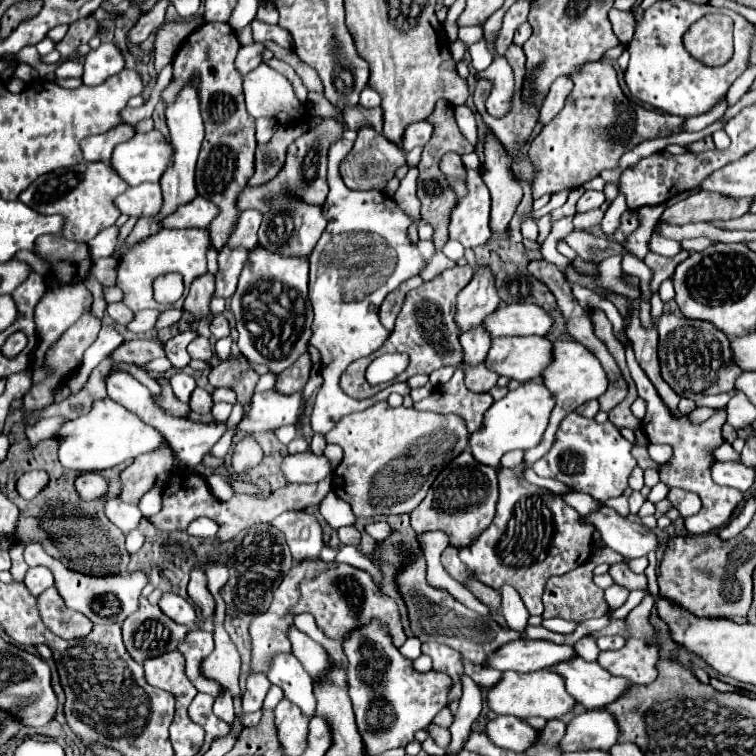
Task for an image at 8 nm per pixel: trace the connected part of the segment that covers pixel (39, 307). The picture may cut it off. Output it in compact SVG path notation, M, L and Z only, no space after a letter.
M68 284L46 290L34 308L36 330L40 336L40 344L34 352L34 368L42 366L50 344L54 344L66 332L66 328L78 320L78 314L82 314L90 302L92 296L84 284Z

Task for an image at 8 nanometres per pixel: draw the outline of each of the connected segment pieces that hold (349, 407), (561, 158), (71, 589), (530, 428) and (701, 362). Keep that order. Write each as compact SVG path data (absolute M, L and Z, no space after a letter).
M332 142L328 150L328 198L322 214L328 222L318 246L312 250L310 262L310 302L314 308L314 338L310 340L322 352L324 384L316 394L312 410L314 432L330 432L340 418L352 412L370 408L376 402L386 401L390 394L410 394L407 382L394 382L373 397L354 400L346 396L338 384L346 366L362 356L376 352L390 336L378 320L378 304L396 290L404 280L418 276L426 262L434 256L430 240L412 242L408 228L412 218L396 206L396 202L378 190L350 190L340 174L338 162L350 152L352 142Z
M590 62L590 66L584 66L580 72L570 76L574 80L574 90L568 94L564 108L540 130L540 134L530 142L530 158L538 166L538 174L534 180L532 194L534 198L540 198L544 194L556 194L566 188L578 188L584 182L596 178L606 168L618 168L620 156L628 150L632 150L636 144L652 138L664 138L672 132L678 132L684 118L664 114L658 110L650 110L644 106L634 104L628 100L618 84L616 70L608 62Z
M30 544L26 546L24 558L30 566L36 564L44 564L52 570L54 578L56 578L56 590L62 596L64 604L70 610L82 612L84 616L88 616L94 624L102 624L102 622L124 622L130 614L134 614L138 610L138 598L142 588L148 584L148 574L142 570L136 572L120 572L120 574L108 574L108 576L88 576L76 570L70 570L68 566L64 566L60 560L52 558L48 552L44 552L44 548L40 544Z
M526 382L520 388L508 392L502 400L494 402L490 406L490 410L486 412L484 418L484 426L482 430L478 430L478 434L470 436L470 448L472 448L472 456L486 464L486 466L494 466L498 468L500 458L510 452L510 450L528 450L534 448L540 440L542 434L548 426L550 420L550 412L554 408L556 400L552 396L552 392L544 386L544 384L536 384L536 382Z
M662 312L660 318L652 318L658 330L658 358L662 368L662 378L676 390L678 396L698 400L708 394L720 394L734 390L736 378L742 368L734 362L730 338L718 330L712 322L688 320L670 312Z

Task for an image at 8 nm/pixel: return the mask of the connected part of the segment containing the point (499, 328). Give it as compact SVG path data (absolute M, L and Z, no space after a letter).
M500 304L484 322L492 336L546 336L554 326L554 318L536 304Z

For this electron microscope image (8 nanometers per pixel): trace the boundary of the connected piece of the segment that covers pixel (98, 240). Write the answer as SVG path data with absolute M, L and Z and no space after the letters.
M110 226L102 230L98 236L94 236L88 242L88 250L93 260L100 256L112 256L116 246L118 246L118 226Z

